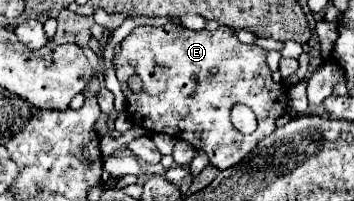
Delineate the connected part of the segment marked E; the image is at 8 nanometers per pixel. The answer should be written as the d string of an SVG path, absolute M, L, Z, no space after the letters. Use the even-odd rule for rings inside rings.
M182 25L158 29L136 27L120 43L114 63L126 95L126 111L132 119L148 131L184 139L194 149L206 151L210 163L218 169L228 169L236 165L236 157L248 155L274 131L276 119L282 117L288 107L284 89L270 77L266 51L256 45L240 43L230 27L216 31L190 31ZM132 75L138 75L144 83L140 93L128 89ZM234 103L246 103L256 113L258 129L254 133L242 135L230 123L230 107Z

